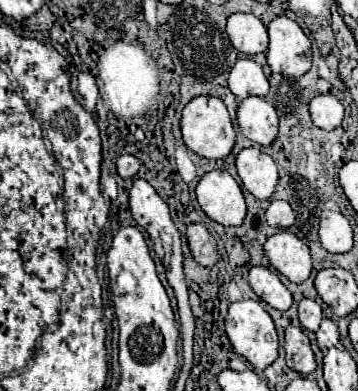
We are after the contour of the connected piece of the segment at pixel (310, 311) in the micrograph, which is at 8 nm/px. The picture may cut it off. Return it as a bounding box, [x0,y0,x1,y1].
[298,299,322,331]

